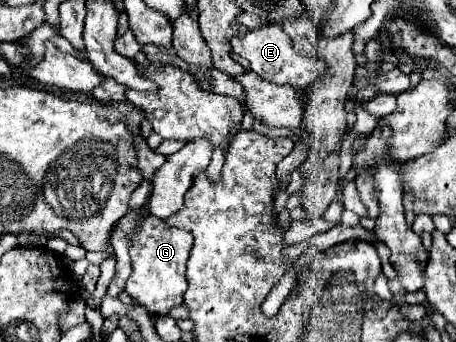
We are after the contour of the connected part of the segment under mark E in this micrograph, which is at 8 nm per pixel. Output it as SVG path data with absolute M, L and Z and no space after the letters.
M263 25L255 31L249 31L243 37L233 37L231 51L235 55L241 55L243 59L247 59L251 65L251 71L257 73L263 81L271 81L275 85L291 85L297 91L309 87L327 69L325 61L321 61L321 59L315 61L307 55L295 53L291 39L285 35L285 31L279 25Z

